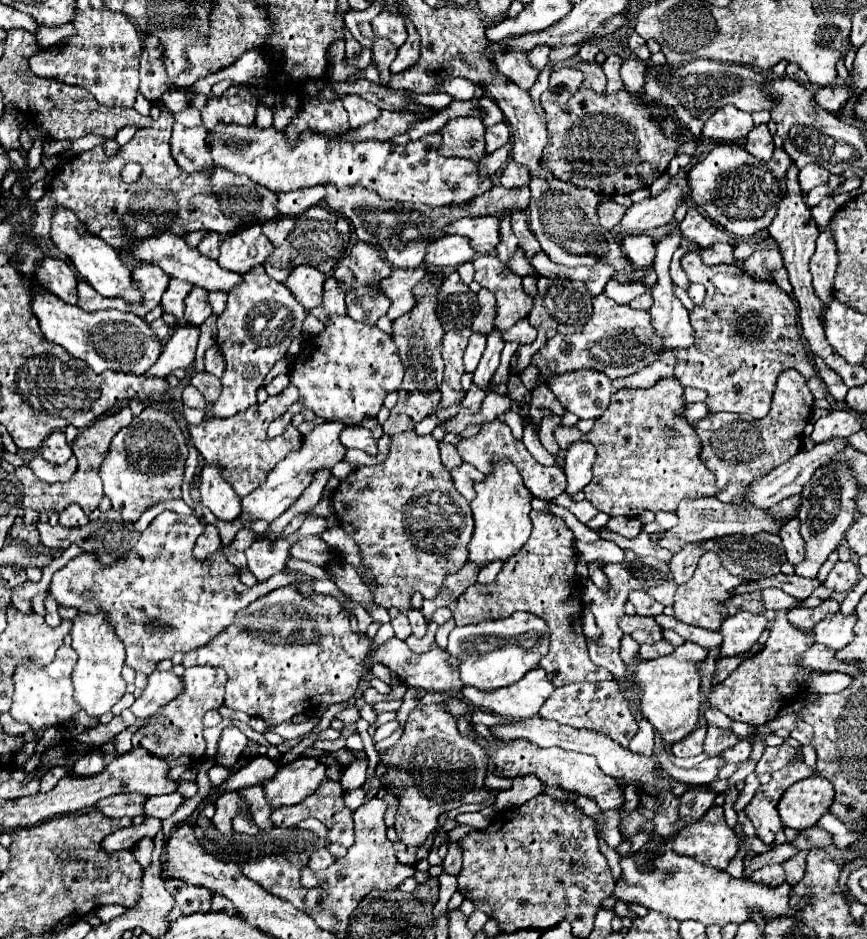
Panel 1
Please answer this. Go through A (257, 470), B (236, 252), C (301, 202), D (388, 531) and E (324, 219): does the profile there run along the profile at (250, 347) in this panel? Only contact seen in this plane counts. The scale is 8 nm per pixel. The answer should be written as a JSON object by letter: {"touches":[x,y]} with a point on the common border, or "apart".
{"A":{"touches":[236,414]},"B":{"touches":[251,269]},"C":"apart","D":"apart","E":{"touches":[270,276]}}

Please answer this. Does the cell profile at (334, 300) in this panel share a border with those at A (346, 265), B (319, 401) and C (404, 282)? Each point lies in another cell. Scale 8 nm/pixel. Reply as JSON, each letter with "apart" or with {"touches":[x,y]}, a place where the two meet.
{"A":{"touches":[341,290]},"B":{"touches":[334,314]},"C":"apart"}

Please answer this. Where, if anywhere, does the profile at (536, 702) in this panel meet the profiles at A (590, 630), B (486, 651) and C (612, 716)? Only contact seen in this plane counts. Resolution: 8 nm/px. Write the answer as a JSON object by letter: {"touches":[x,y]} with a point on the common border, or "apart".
{"A":"apart","B":{"touches":[504,686]},"C":{"touches":[544,700]}}

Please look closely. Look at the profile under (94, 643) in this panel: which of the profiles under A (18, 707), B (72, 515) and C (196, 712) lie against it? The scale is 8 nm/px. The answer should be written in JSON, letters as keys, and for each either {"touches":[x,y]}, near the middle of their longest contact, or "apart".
{"A":{"touches":[71,678]},"B":"apart","C":"apart"}

